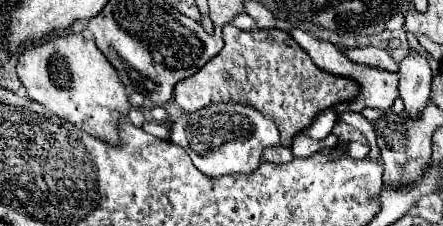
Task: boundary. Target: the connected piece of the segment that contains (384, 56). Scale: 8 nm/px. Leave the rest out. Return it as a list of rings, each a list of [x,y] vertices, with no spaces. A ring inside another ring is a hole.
[[[365,46],[365,48],[347,48],[345,56],[355,62],[355,64],[363,64],[363,66],[375,66],[387,72],[397,72],[399,66],[393,62],[391,54],[387,50],[375,48],[375,46]]]

